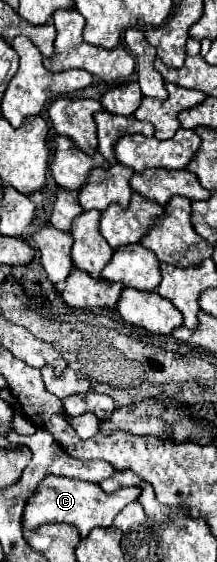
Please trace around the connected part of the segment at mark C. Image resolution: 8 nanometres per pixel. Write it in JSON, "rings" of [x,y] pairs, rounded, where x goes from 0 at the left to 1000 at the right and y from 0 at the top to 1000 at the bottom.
{"rings":[[[217,845],[180,859],[171,877],[115,899],[106,938],[115,941],[161,941],[161,938],[180,938],[198,931],[318,931],[318,934],[346,934],[364,941],[373,956],[401,956],[410,945],[438,941],[438,938],[512,938],[530,916],[576,899],[631,891],[641,881],[650,881],[641,863],[548,867],[521,877],[484,877],[447,859],[392,859],[392,856],[364,856],[364,852]]]}

